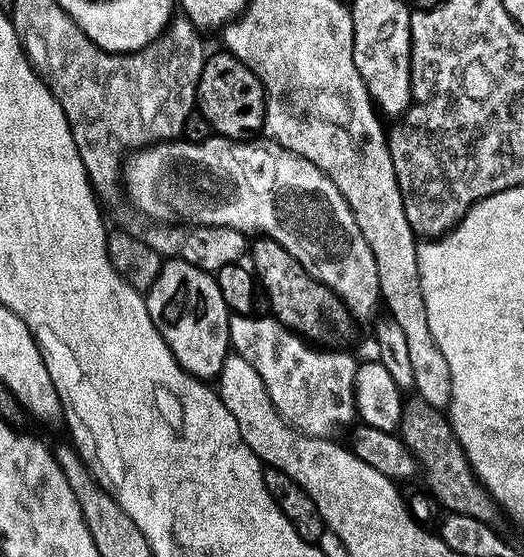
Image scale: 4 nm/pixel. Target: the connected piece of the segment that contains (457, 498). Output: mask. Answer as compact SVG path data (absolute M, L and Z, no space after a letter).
M421 399L413 400L407 400L402 410L400 436L402 442L409 447L410 454L417 459L424 477L426 473L426 481L430 484L428 489L435 502L443 510L452 513L472 515L472 519L481 521L497 522L500 507L474 474L474 468L470 466L464 447L460 447L460 439L456 439L447 414L441 409L433 409Z

